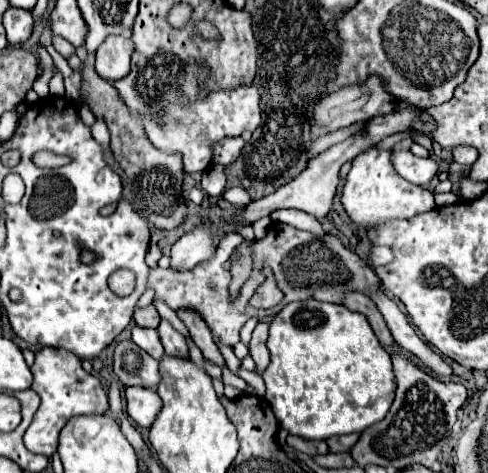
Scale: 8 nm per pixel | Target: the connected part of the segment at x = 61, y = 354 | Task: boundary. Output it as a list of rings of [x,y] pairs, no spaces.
[[[42,347],[36,351],[36,361],[32,365],[34,383],[32,389],[40,395],[42,403],[24,435],[24,445],[32,453],[42,453],[52,457],[58,447],[60,429],[76,415],[96,415],[108,411],[108,397],[98,377],[86,373],[80,365],[80,359],[66,349]]]

